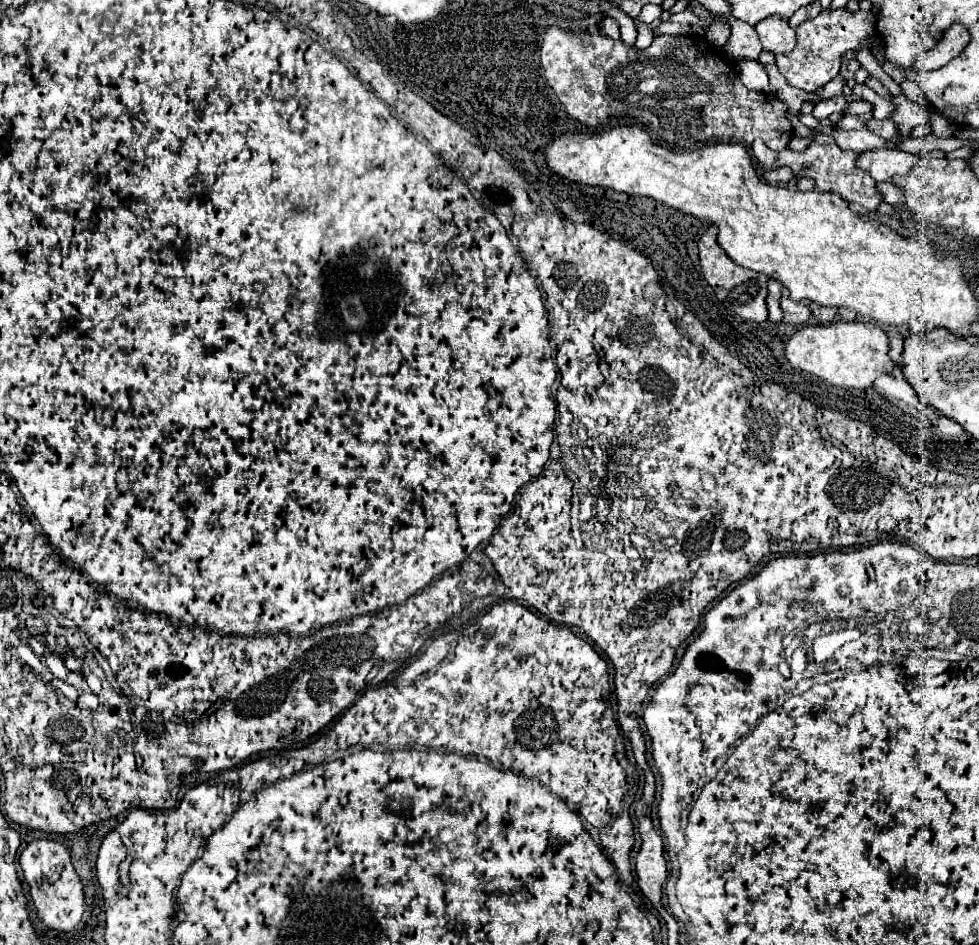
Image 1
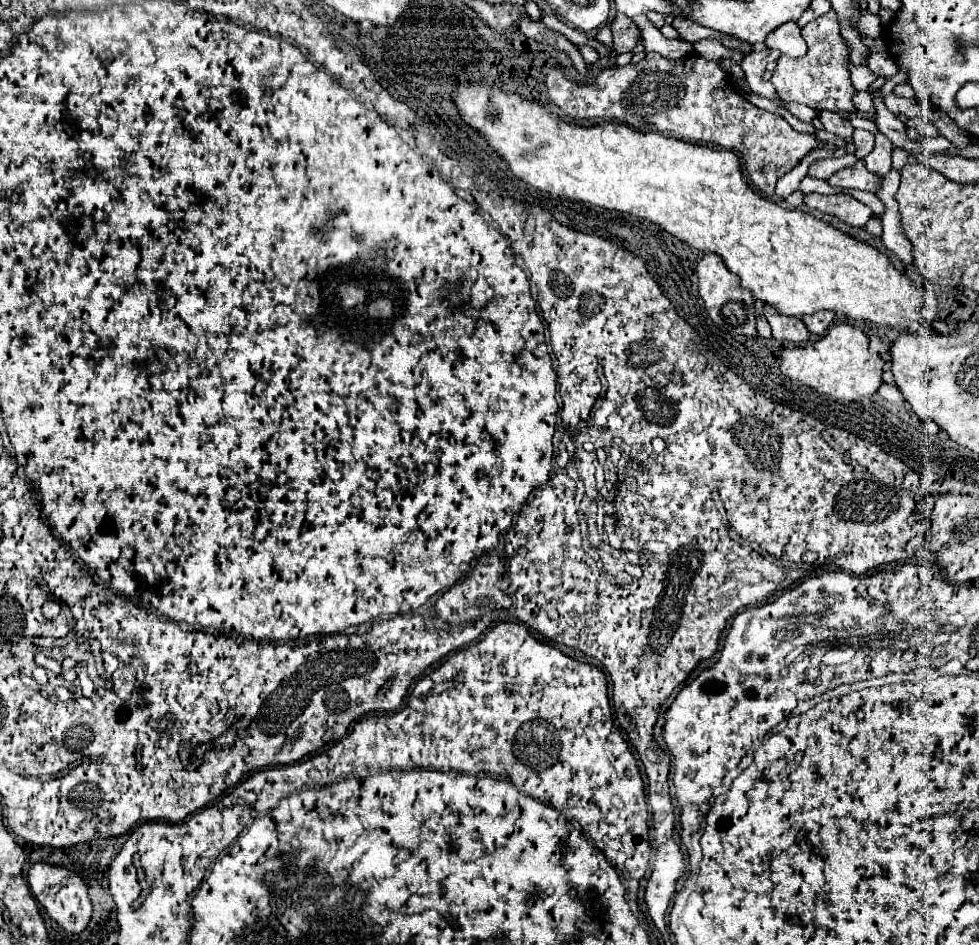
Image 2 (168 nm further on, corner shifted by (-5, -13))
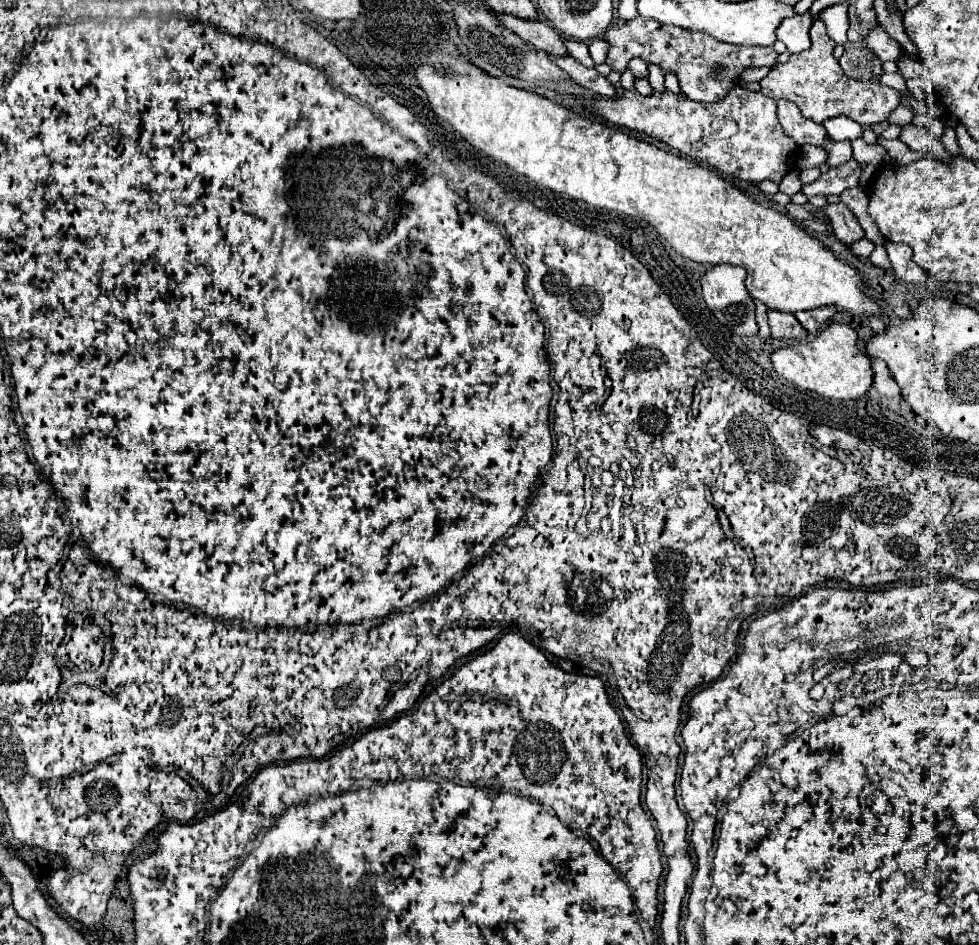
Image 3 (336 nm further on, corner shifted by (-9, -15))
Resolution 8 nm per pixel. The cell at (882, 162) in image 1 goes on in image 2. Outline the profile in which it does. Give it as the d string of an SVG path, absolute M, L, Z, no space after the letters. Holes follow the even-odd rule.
M857 162L851 168L839 170L827 180L831 186L841 186L841 188L857 188L857 190L867 190L867 192L879 192L883 184L883 176L873 174L867 170L865 162Z

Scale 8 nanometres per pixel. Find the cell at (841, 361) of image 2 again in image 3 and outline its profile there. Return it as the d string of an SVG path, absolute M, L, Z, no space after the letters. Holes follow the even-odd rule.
M829 324L809 342L797 342L771 354L775 372L791 384L817 392L823 398L857 400L873 384L871 358L857 348L857 332L847 324Z

